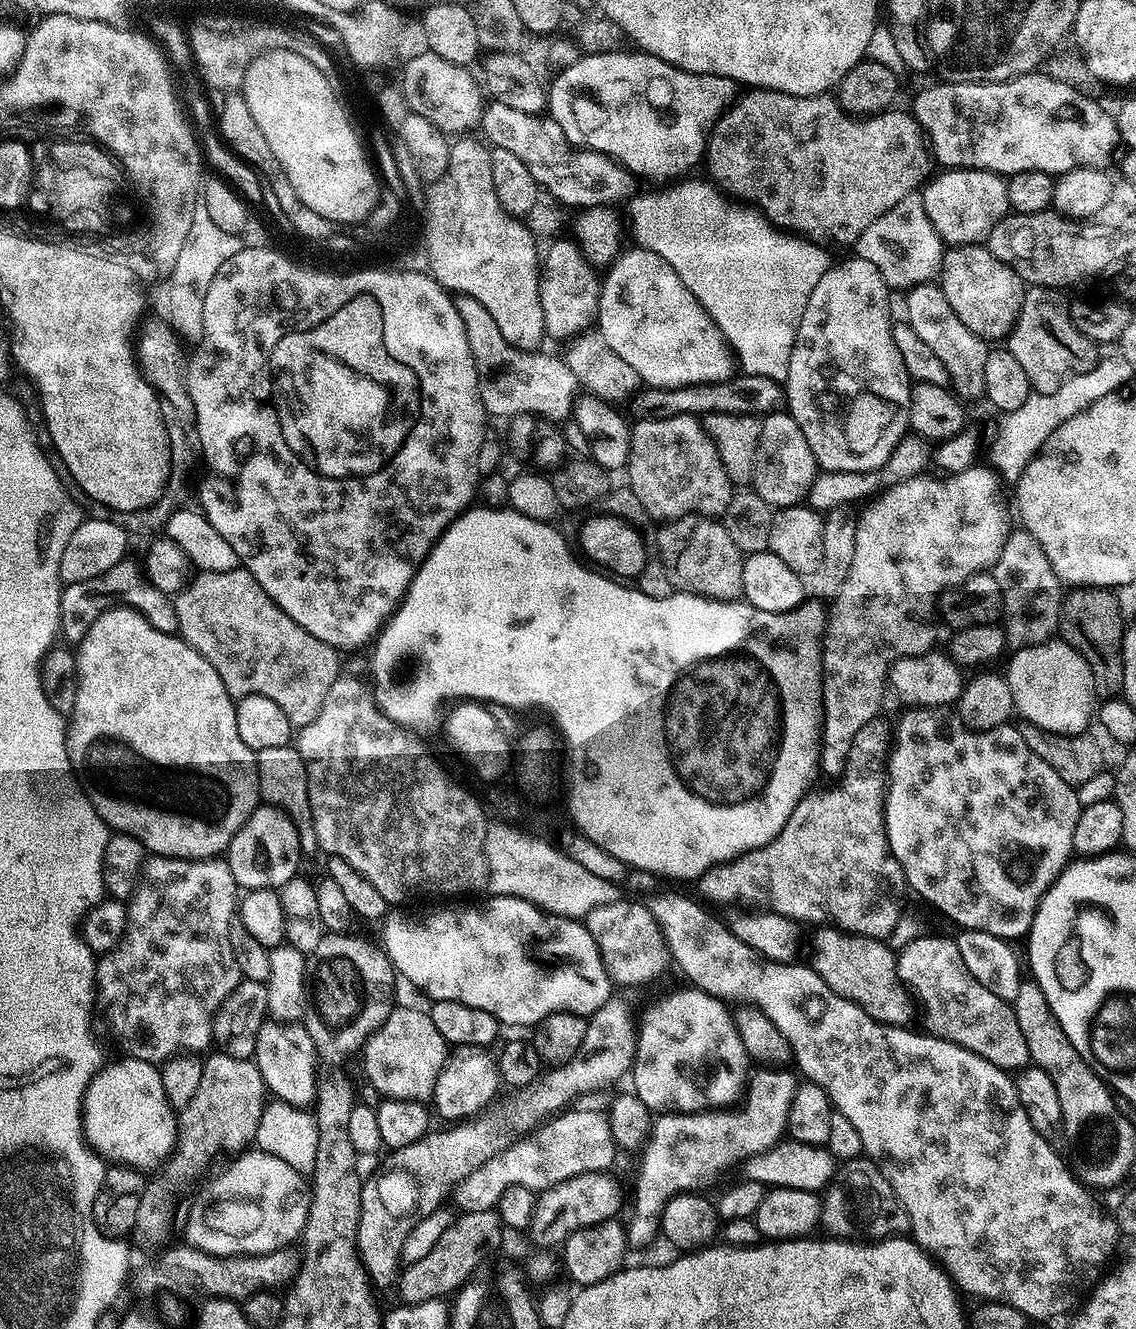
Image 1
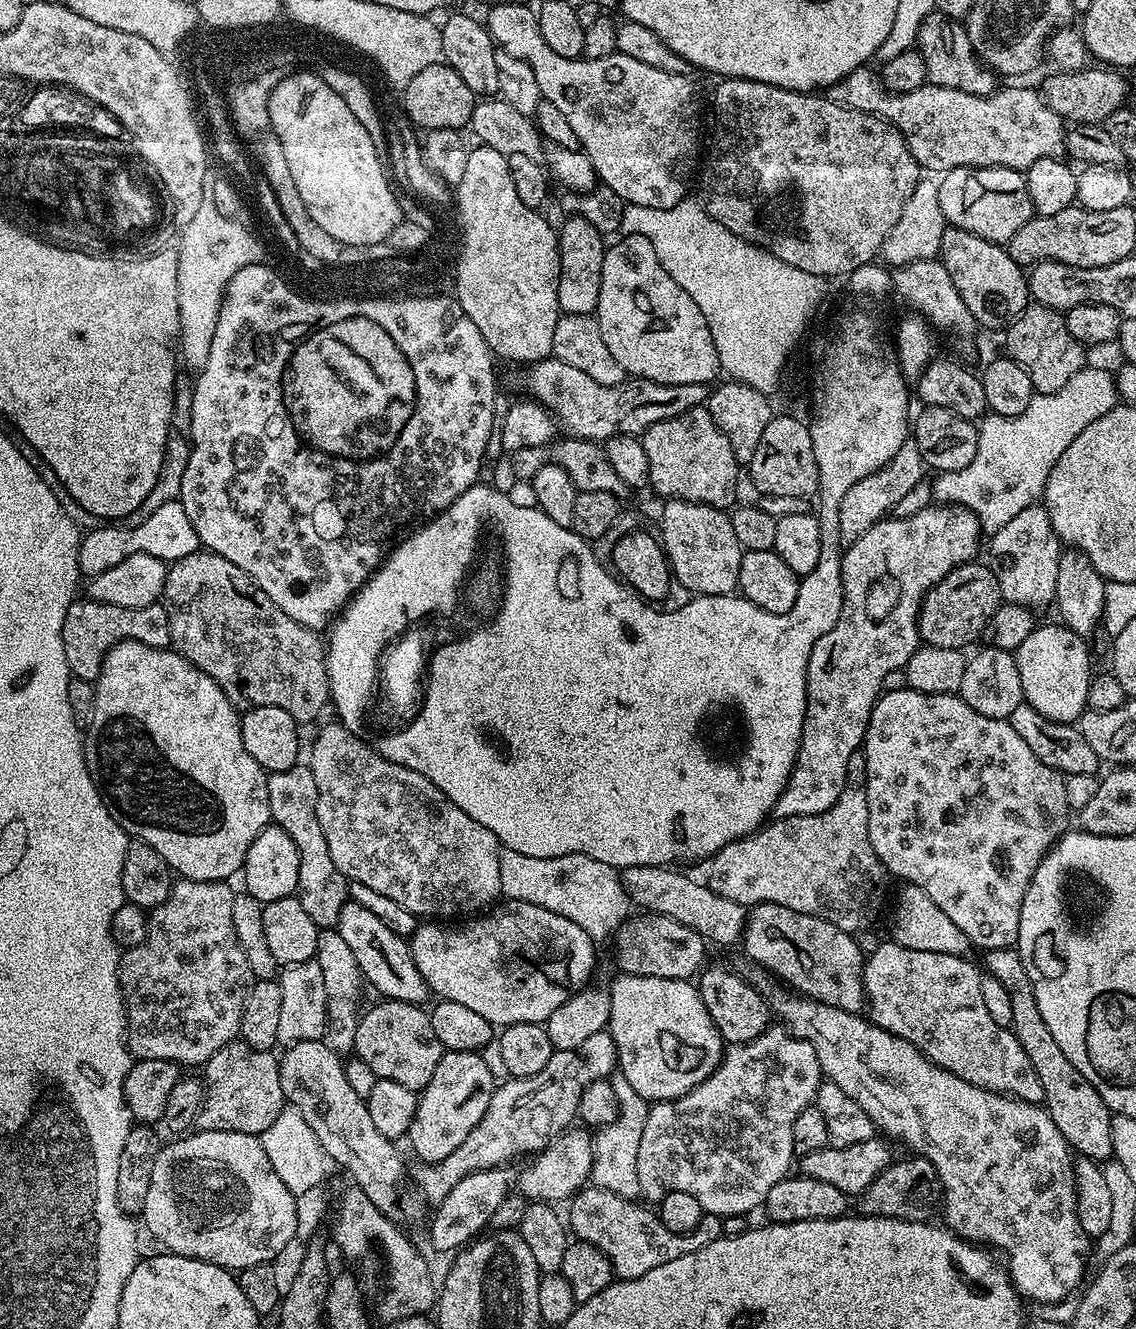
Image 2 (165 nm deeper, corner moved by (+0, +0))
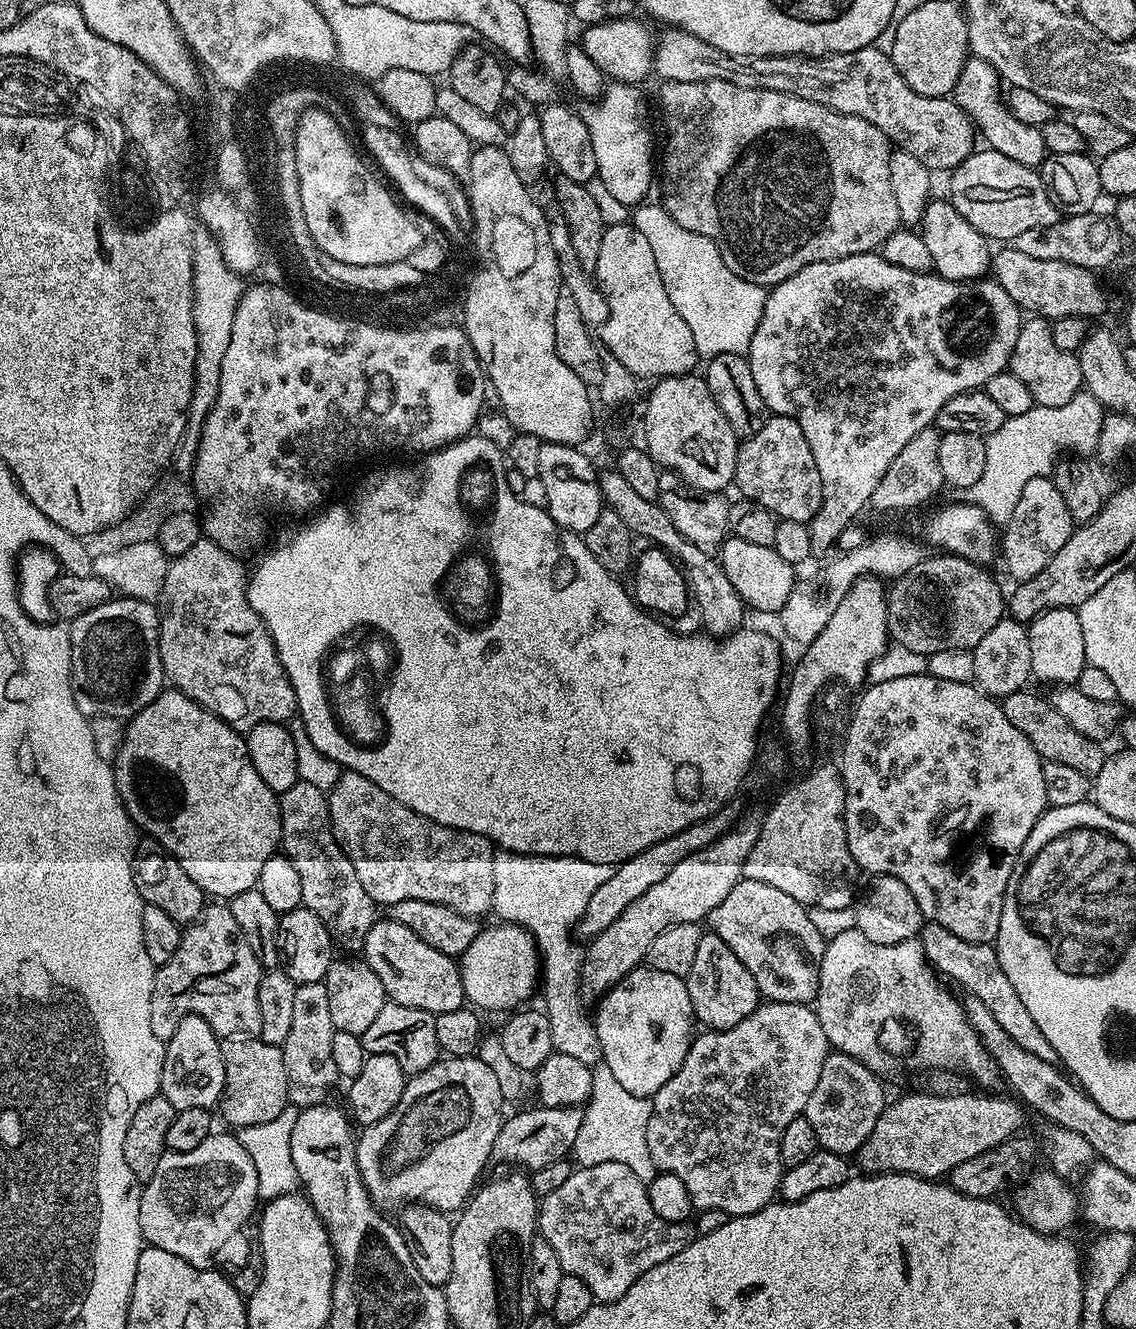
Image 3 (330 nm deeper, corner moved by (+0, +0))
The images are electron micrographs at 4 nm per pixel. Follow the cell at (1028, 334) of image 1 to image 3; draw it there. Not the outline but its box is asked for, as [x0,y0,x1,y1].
[1007,315,1084,408]

